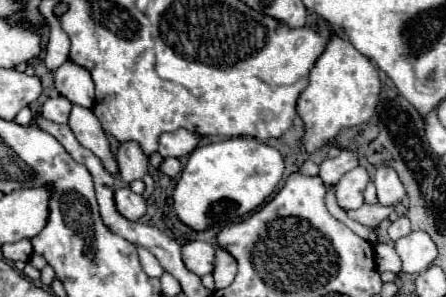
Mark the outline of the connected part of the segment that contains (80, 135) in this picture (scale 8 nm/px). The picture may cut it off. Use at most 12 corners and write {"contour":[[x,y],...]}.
{"contour":[[74,105],[68,125],[112,177],[118,163],[90,109]]}

